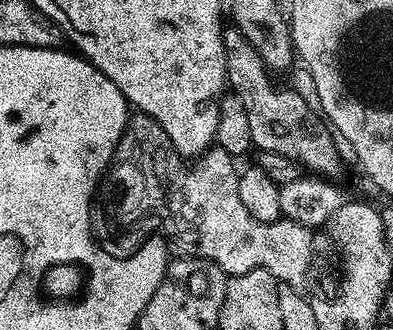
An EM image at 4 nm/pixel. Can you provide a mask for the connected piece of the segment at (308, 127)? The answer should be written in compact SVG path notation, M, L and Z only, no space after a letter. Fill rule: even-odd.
M226 25L221 35L225 49L227 86L247 110L247 125L251 128L254 147L258 151L279 152L279 156L287 156L298 167L314 175L333 176L331 174L339 173L343 159L337 151L334 131L326 125L322 115L309 106L297 90L277 90L276 84L269 79L272 78L271 72L263 64L259 52L251 48L247 36L243 36L236 26Z

